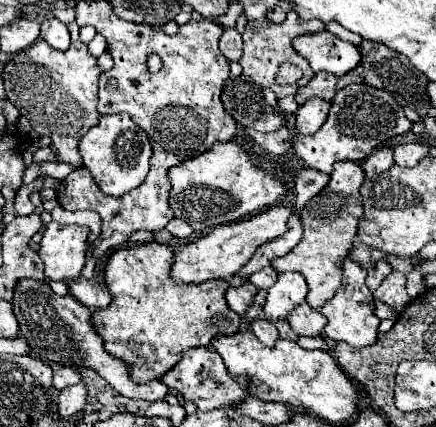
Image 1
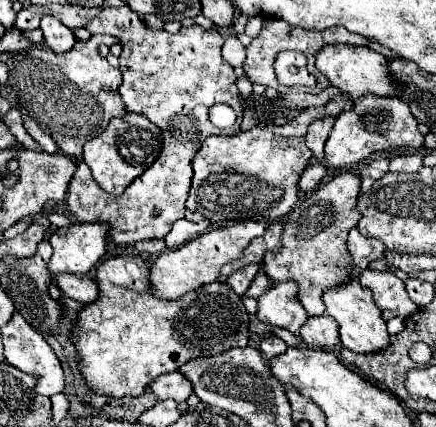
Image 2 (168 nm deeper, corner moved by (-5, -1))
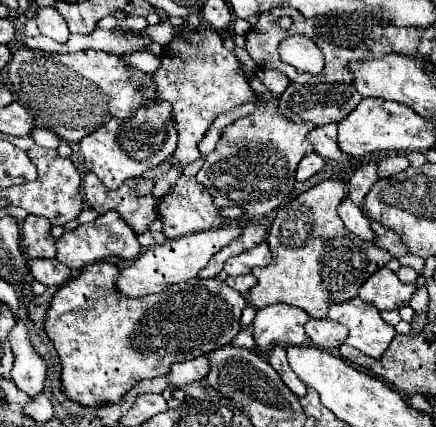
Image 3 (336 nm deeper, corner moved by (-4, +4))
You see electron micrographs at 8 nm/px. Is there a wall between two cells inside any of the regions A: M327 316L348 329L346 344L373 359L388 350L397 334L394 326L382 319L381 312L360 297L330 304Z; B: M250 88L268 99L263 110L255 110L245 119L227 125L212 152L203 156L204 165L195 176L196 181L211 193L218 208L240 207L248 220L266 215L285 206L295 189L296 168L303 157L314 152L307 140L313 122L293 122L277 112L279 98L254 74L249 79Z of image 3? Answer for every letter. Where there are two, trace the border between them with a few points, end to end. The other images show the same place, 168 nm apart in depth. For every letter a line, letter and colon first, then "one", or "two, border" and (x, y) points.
A: one
B: one

